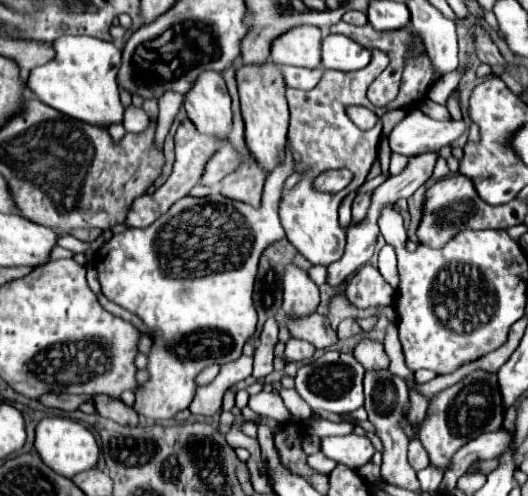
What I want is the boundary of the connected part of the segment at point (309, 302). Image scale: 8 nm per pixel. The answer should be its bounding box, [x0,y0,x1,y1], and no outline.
[284,265,320,317]

